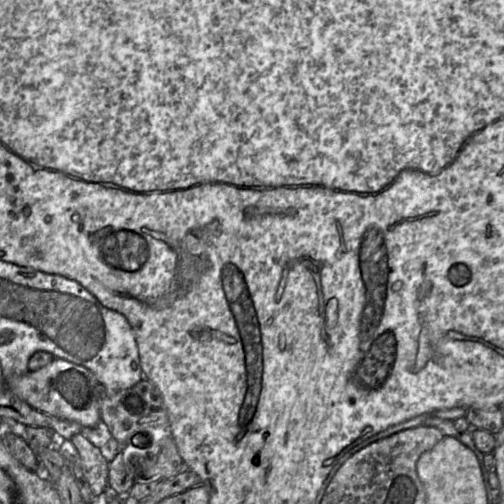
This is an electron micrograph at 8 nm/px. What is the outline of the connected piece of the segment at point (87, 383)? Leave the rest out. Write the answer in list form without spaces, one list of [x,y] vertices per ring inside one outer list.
[[[55,358],[37,371],[29,371],[22,376],[9,379],[6,388],[40,412],[76,422],[86,428],[94,428],[103,423],[100,416],[98,385],[99,381],[87,368]]]

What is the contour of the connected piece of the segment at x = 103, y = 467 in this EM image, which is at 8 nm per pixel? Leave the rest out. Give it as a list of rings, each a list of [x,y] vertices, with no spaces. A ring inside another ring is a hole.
[[[75,434],[72,443],[81,458],[82,472],[95,497],[104,494],[108,488],[109,462],[99,448],[95,447],[82,434]]]

